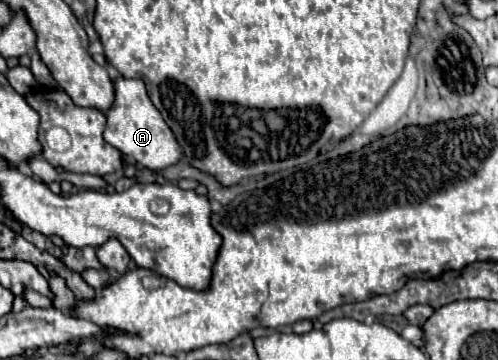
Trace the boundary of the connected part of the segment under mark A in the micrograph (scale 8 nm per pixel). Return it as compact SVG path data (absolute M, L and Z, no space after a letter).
M119 77L115 81L115 103L105 115L107 115L107 129L103 133L105 141L117 147L127 157L135 159L139 165L159 171L159 169L175 165L183 157L181 145L177 143L169 125L163 121L161 113L155 109L155 105L147 97L145 83L141 79Z

